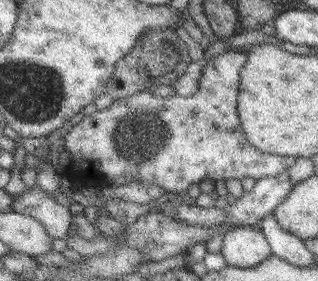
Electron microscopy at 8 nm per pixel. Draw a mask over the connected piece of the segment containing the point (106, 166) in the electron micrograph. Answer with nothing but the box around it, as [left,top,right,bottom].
[62,47,293,194]

